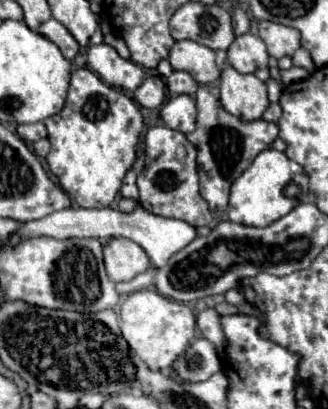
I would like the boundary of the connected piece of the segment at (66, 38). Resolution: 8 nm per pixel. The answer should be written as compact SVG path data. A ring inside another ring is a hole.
M50 18L48 22L44 22L44 24L38 28L38 32L40 32L42 36L46 36L48 40L52 40L52 42L60 48L60 52L64 54L66 60L74 60L74 58L76 58L76 54L78 54L78 50L80 50L80 44L74 40L74 36L72 36L58 20Z

